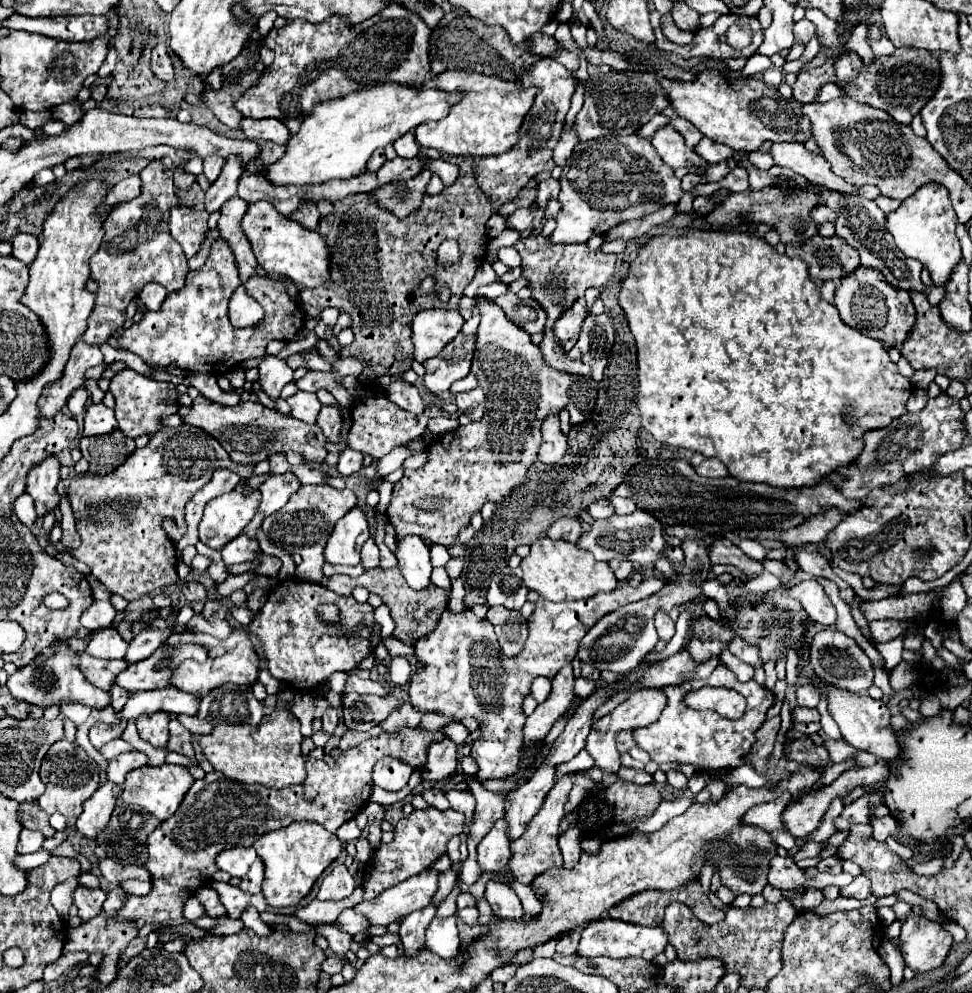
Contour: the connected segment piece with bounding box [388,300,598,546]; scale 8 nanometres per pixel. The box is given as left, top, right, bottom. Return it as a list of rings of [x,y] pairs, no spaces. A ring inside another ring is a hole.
[[[478,300],[478,310],[482,314],[482,328],[478,328],[476,332],[478,342],[472,360],[472,374],[480,380],[480,388],[484,390],[484,394],[494,394],[494,398],[488,400],[486,414],[480,422],[472,422],[468,426],[446,432],[444,436],[438,436],[438,440],[428,446],[430,462],[418,470],[404,470],[402,480],[394,484],[388,518],[398,538],[416,534],[432,544],[450,546],[458,538],[458,530],[470,524],[470,516],[474,512],[478,512],[486,502],[502,500],[512,488],[522,482],[526,470],[532,466],[532,462],[536,462],[536,450],[540,446],[540,426],[550,414],[568,410],[570,424],[582,426],[590,420],[590,414],[594,412],[594,404],[598,398],[598,382],[594,382],[590,376],[568,374],[546,366],[540,348],[530,342],[530,336],[518,326],[514,326],[506,318],[506,314],[490,300]]]

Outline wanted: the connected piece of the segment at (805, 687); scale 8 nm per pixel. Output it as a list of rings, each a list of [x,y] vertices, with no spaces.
[[[800,684],[800,686],[796,686],[796,700],[798,700],[798,706],[814,708],[814,706],[818,706],[818,702],[820,702],[820,694],[816,692],[814,686],[810,686],[810,684]]]

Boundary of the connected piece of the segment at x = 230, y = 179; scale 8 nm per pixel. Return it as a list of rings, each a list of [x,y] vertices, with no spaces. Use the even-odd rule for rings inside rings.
[[[236,156],[228,158],[228,160],[226,160],[226,166],[224,166],[224,170],[222,170],[222,182],[228,184],[228,198],[236,194],[236,182],[238,182],[240,174],[242,174],[240,160],[238,160]]]

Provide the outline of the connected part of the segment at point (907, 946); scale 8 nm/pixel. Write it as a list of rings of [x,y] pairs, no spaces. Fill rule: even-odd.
[[[908,916],[898,942],[906,964],[916,974],[922,974],[944,964],[952,946],[952,936],[926,916]]]

